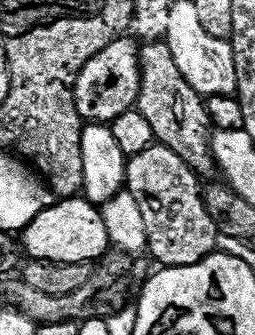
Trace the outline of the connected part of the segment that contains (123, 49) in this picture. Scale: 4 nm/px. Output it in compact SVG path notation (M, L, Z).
M115 39L79 71L75 83L75 105L84 122L110 125L112 120L121 118L121 114L132 111L138 105L143 73L143 67L139 65L141 48L138 43L135 45L127 39Z

